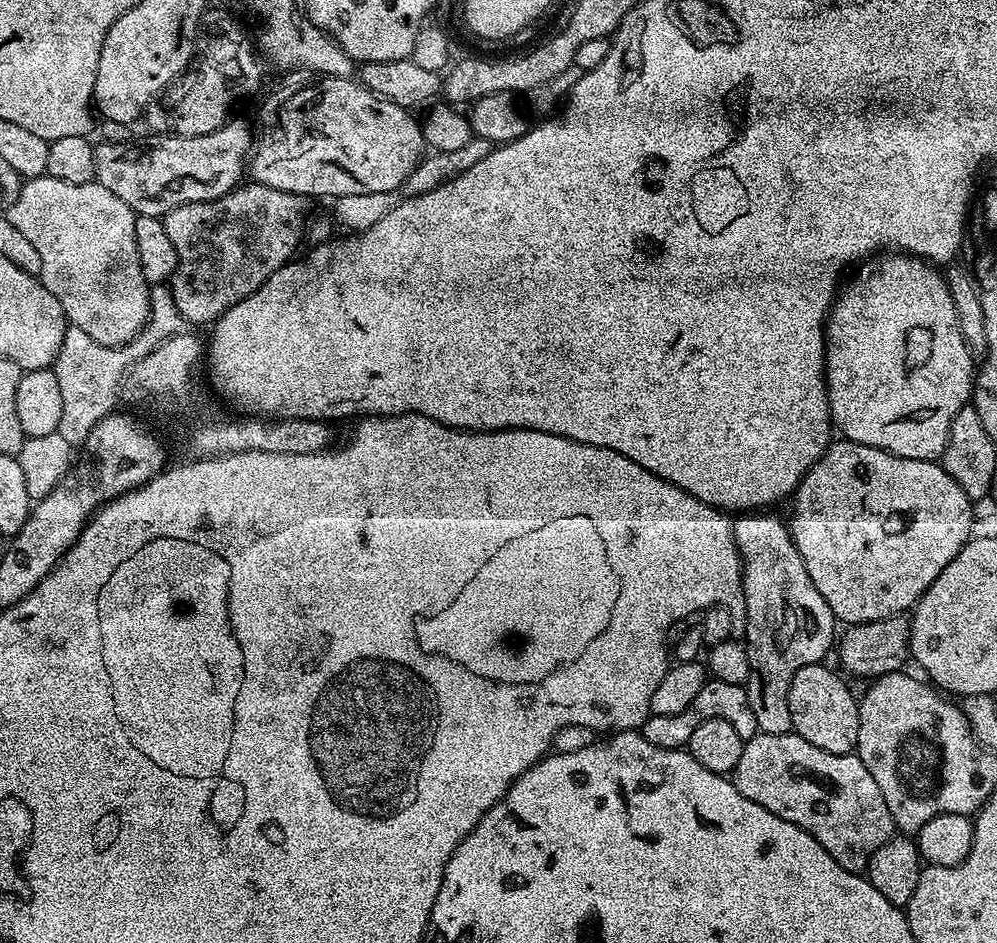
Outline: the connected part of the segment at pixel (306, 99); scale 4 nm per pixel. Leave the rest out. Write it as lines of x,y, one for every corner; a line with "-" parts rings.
325,76
317,84
300,88
280,105
268,100
260,116
260,129
254,132
252,150
246,161
251,179
274,190
286,190
295,196
330,196
391,192
400,190
410,174
426,155
424,129
411,111
394,102
375,96
355,79
347,76

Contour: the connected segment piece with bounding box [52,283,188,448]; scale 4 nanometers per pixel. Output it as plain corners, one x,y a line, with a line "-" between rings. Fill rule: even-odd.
167,283
149,285
148,297
151,300
151,313
146,326
130,343
120,348
106,348
74,326
64,333
52,369
61,387
62,421
59,422
58,433
73,448
81,447
94,426
117,405
119,391
129,369
170,337
187,333
187,320
178,313
171,287

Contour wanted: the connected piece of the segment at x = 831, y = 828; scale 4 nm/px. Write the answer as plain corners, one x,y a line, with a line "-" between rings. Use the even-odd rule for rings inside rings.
793,731
782,734
761,732
745,740
742,758
738,758
738,766
730,773
730,779
740,793
750,798
750,802
758,802
758,806
770,810
770,814
802,826
802,830
817,840
822,850
826,850
826,854
838,862
838,866
851,872
863,873
874,850
878,850
878,846
885,844
894,835
886,798
882,798
878,782
870,778
870,770
866,770
859,756
839,756
818,750
818,746
806,742
806,738
797,736

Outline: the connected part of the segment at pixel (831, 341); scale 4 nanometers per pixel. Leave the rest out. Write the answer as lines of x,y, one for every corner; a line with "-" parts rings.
907,254
877,255
861,263
858,271
860,273
856,280
849,284
847,281
839,289
824,325
824,381
828,383
828,405
832,411
835,431
845,440
853,440
862,446
874,446
895,456
939,461
946,450
950,422
954,422
954,414
958,414
958,410
962,410
971,401
974,387
974,361
966,350
966,342
962,342
962,330
958,330
958,314
954,314
954,298
950,298
948,281
941,273
940,276
936,273
939,271
929,261

